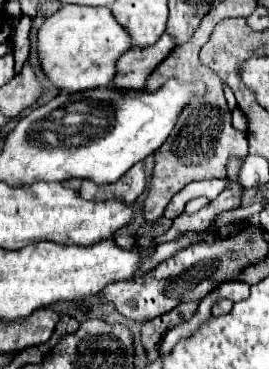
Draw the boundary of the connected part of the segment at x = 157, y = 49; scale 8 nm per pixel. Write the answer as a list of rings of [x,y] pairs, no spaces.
[[[162,34],[162,38],[154,46],[130,48],[126,54],[118,58],[116,76],[110,82],[110,86],[116,90],[124,90],[124,92],[142,90],[150,72],[168,56],[172,48],[174,44],[168,34]]]

